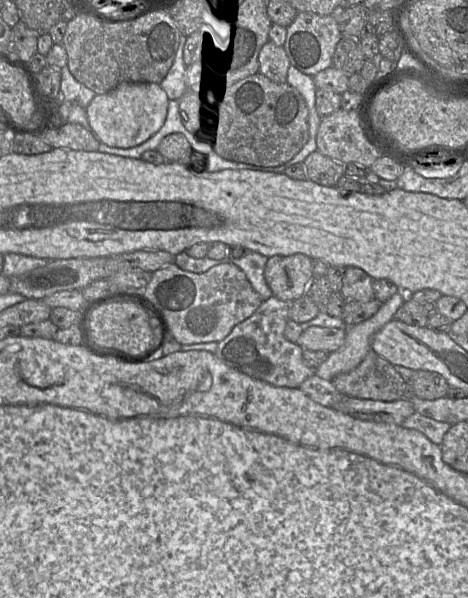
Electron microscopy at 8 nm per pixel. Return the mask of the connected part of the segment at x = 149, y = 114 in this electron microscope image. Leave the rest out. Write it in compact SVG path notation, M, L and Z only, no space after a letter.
M120 83L105 94L96 94L86 107L90 130L107 146L129 149L141 145L164 125L169 98L157 83Z

